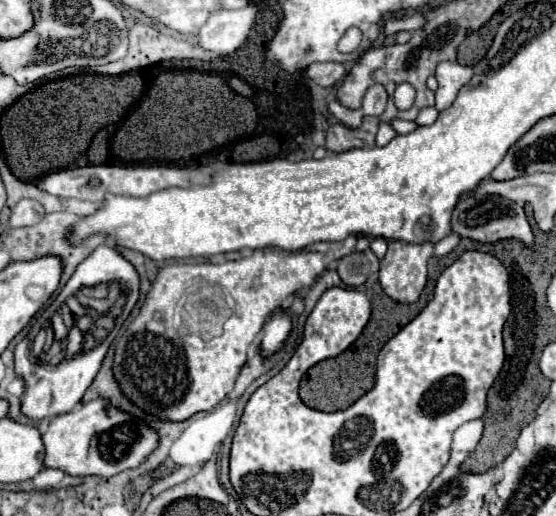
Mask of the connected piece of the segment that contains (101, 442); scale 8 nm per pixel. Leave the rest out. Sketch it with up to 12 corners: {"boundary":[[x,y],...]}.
{"boundary":[[105,399],[53,417],[43,467],[111,477],[157,433]]}

